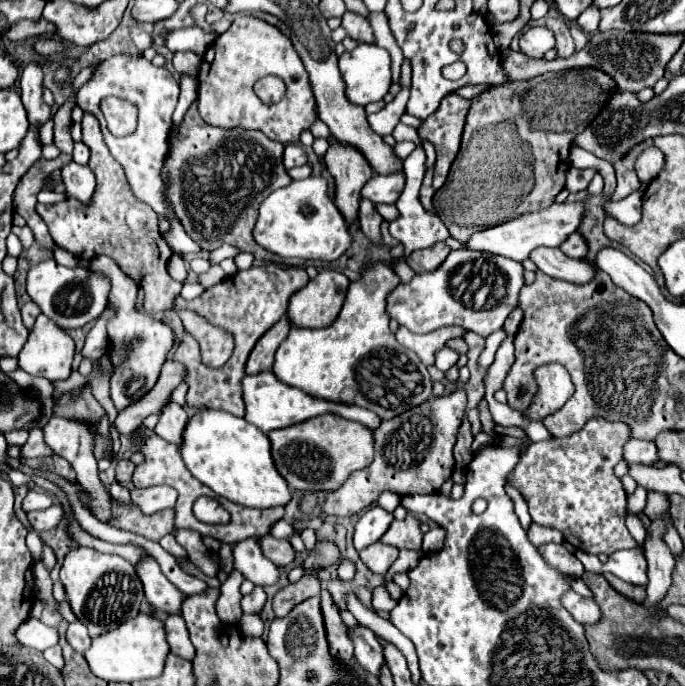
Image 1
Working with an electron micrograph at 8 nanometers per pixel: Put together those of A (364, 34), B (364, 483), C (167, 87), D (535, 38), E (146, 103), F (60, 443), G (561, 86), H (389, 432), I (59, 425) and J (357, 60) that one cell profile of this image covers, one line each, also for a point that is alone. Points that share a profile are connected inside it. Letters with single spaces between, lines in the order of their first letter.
A
B H
C E
D
F I
G
J

